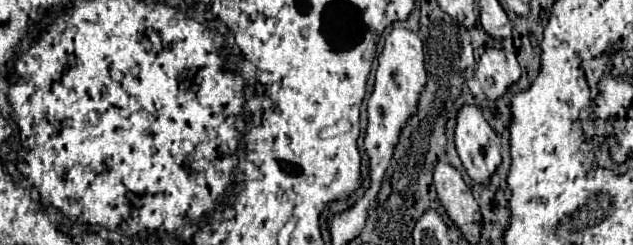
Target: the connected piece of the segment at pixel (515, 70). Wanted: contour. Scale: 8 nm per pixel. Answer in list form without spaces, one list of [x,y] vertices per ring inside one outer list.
[[[497,47],[481,49],[475,71],[487,99],[499,99],[505,89],[521,77],[515,53],[505,53]]]

